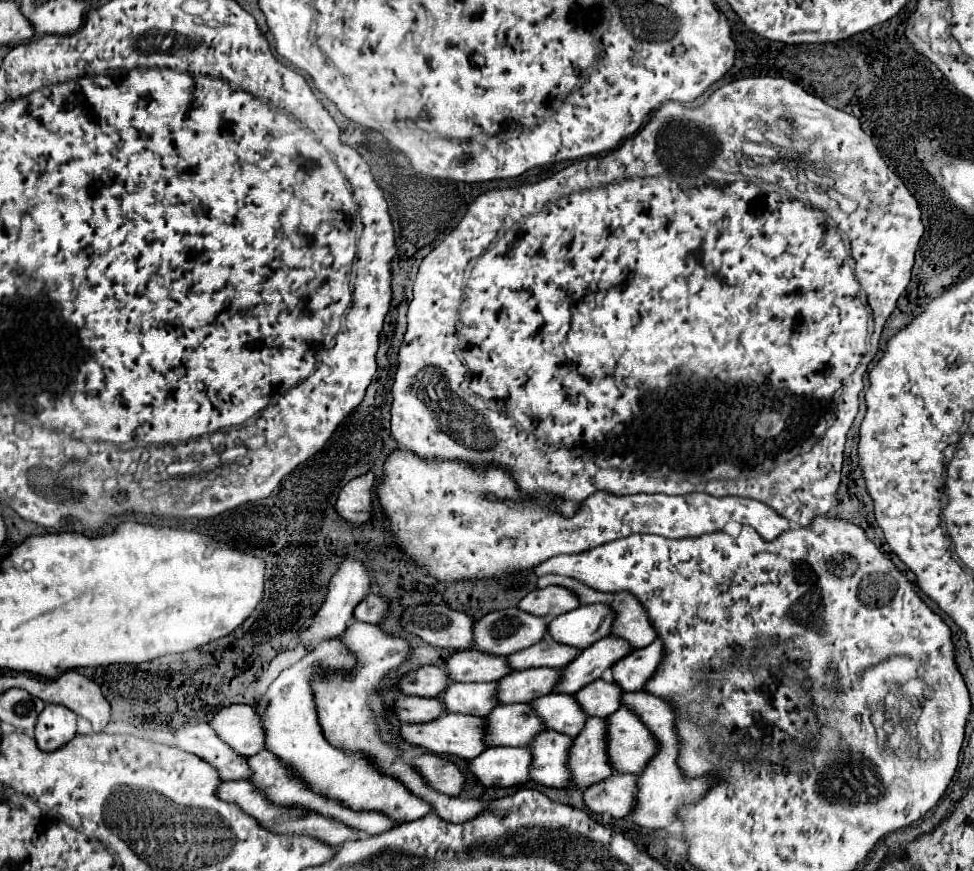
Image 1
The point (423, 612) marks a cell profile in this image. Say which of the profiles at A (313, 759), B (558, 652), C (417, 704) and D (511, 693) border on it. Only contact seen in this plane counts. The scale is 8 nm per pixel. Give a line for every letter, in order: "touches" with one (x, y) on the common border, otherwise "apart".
A: apart
B: apart
C: apart
D: apart

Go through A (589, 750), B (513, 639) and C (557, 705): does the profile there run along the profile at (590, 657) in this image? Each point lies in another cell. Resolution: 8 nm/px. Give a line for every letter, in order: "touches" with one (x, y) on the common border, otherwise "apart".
A: apart
B: apart
C: touches (564, 693)

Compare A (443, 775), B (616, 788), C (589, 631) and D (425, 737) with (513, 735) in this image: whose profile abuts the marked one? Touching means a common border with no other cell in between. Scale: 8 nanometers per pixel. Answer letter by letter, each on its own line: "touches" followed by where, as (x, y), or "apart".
A: apart
B: apart
C: apart
D: touches (486, 733)

